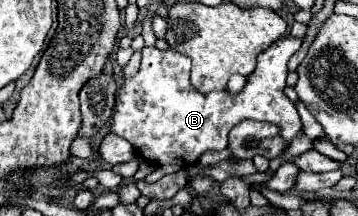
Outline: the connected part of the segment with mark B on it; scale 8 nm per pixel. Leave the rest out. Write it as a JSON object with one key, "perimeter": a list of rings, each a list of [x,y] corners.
{"perimeter":[[[287,36],[261,52],[257,68],[247,78],[243,92],[235,96],[227,90],[215,90],[209,94],[197,92],[190,80],[189,57],[175,50],[161,52],[157,48],[143,48],[141,70],[137,76],[127,78],[119,88],[119,104],[109,132],[129,140],[137,154],[153,164],[173,164],[173,160],[195,164],[203,152],[223,150],[229,130],[245,118],[267,120],[279,126],[285,142],[291,142],[301,134],[301,120],[295,104],[283,90],[287,86],[287,62],[299,46],[301,40]]]}

